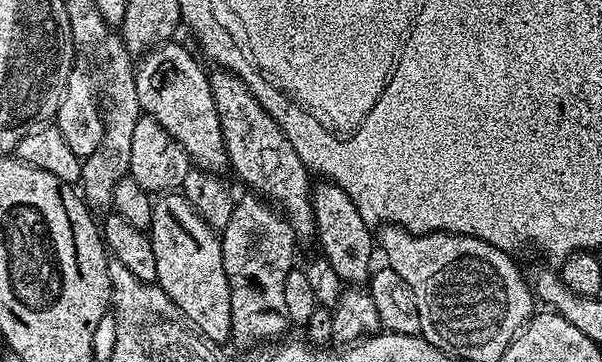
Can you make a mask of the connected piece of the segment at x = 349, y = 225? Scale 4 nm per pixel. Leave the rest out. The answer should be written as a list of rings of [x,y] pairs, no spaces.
[[[327,180],[317,182],[311,190],[311,201],[313,203],[314,215],[314,230],[315,240],[318,241],[321,249],[321,254],[329,259],[332,264],[332,269],[336,271],[338,277],[348,285],[362,285],[369,280],[369,275],[372,271],[372,257],[374,249],[376,253],[376,243],[371,226],[364,223],[356,205],[352,203],[351,197],[339,185]]]

